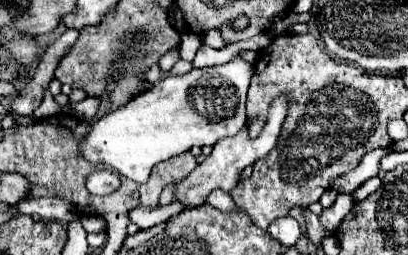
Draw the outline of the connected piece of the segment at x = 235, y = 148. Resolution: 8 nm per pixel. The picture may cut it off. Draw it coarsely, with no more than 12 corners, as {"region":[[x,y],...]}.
{"region":[[277,95],[259,137],[219,139],[211,155],[177,183],[177,201],[203,205],[231,191],[247,165],[277,143],[291,97]]}

